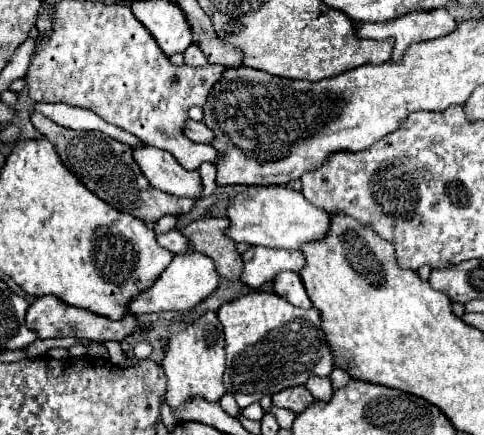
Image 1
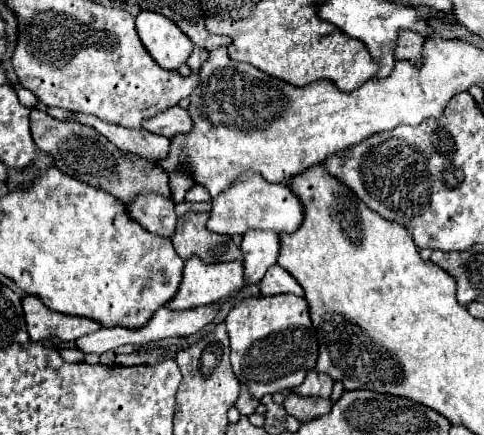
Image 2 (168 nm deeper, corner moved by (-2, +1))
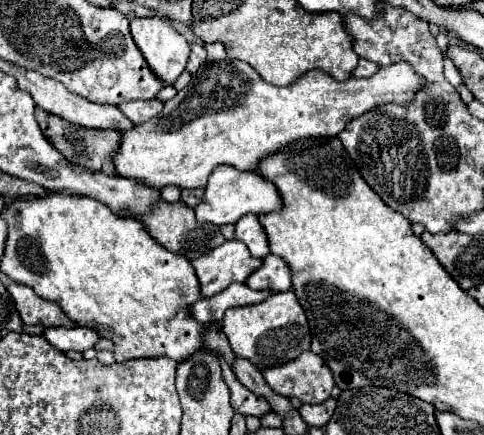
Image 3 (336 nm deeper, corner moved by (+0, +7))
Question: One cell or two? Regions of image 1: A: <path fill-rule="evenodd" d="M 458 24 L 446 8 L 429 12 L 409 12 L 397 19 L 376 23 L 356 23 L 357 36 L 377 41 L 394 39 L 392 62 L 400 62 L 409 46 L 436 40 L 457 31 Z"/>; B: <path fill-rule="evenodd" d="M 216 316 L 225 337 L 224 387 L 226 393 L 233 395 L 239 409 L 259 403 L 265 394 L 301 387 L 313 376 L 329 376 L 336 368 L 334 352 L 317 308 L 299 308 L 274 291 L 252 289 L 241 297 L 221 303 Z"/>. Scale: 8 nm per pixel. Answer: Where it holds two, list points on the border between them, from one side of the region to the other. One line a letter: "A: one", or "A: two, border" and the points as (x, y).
A: one
B: one

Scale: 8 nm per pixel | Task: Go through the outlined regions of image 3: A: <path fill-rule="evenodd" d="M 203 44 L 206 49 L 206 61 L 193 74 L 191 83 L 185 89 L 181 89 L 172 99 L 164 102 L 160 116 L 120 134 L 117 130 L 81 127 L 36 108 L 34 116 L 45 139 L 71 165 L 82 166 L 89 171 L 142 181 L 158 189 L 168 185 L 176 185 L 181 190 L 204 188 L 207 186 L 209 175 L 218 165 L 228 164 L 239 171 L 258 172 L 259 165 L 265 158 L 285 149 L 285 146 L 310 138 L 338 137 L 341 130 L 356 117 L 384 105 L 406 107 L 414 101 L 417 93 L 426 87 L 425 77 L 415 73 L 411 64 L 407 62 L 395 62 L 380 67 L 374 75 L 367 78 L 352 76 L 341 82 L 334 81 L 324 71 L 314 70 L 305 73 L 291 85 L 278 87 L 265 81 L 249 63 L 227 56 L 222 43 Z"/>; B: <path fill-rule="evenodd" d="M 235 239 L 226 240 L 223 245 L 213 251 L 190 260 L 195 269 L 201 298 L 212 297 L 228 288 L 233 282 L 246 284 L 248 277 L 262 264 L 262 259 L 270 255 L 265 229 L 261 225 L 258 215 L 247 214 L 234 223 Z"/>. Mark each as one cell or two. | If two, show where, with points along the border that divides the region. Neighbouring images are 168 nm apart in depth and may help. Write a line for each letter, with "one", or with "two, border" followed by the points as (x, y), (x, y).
A: two, border (122, 134), (120, 144), (113, 156), (114, 167), (118, 175)
B: two, border (235, 239), (237, 238), (243, 243), (252, 256), (261, 260)

